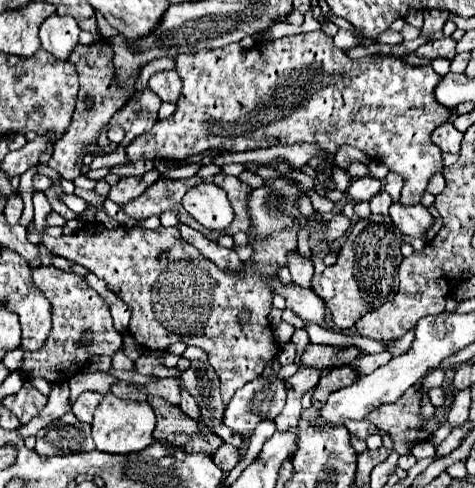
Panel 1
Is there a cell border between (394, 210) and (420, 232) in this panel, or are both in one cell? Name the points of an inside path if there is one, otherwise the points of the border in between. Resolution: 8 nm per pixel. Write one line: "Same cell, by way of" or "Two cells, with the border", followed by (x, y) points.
Same cell, by way of (406, 219)

